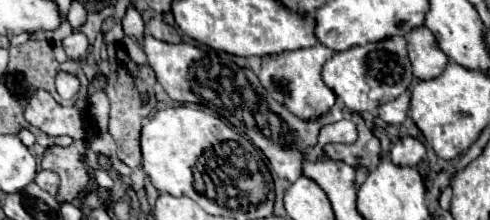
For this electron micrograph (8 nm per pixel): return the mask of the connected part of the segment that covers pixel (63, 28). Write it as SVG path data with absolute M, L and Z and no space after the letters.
M63 19L60 27L54 31L43 31L40 34L37 34L37 39L43 40L45 39L48 42L57 42L62 41L65 37L67 37L70 33L72 33L72 28L67 22L66 19Z

